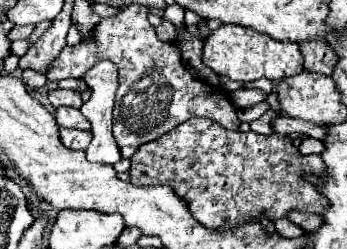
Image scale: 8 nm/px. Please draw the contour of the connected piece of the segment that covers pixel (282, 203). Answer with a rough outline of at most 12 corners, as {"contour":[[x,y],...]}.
{"contour":[[194,117],[131,157],[228,229],[322,213],[324,171],[288,135]]}

